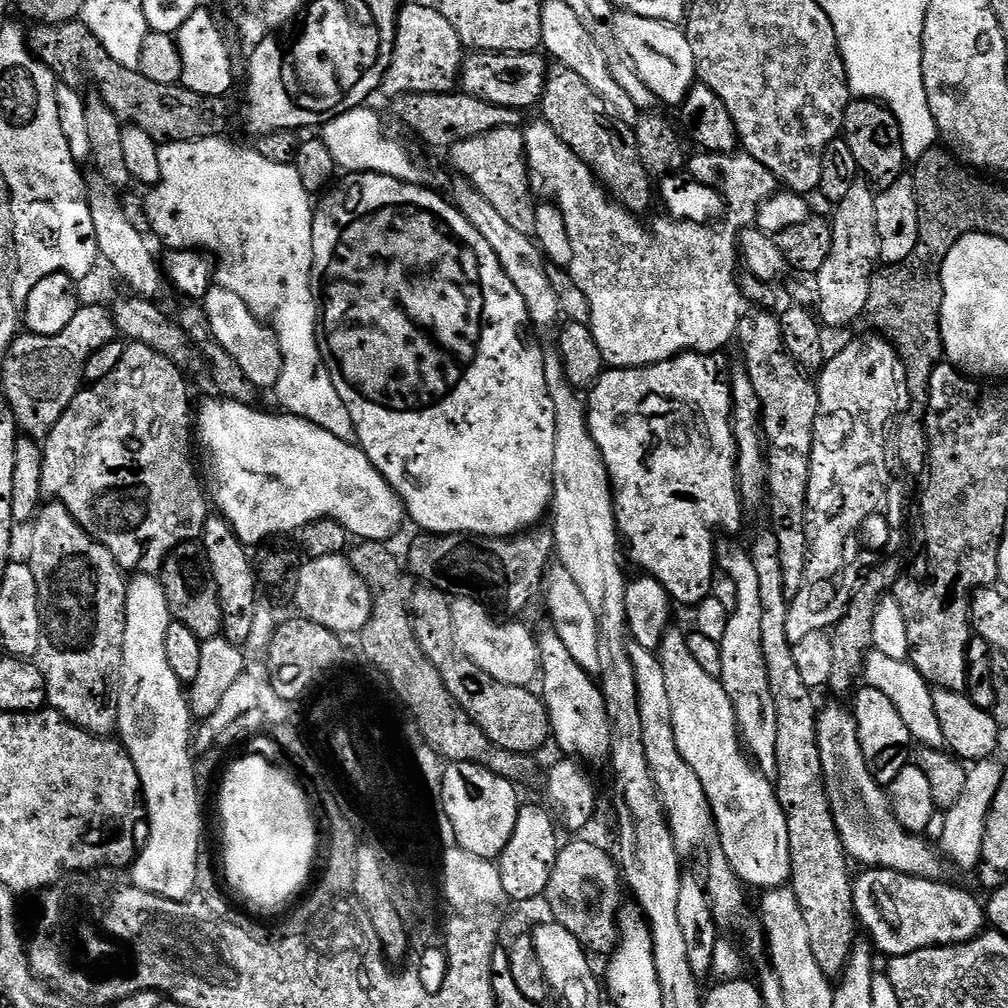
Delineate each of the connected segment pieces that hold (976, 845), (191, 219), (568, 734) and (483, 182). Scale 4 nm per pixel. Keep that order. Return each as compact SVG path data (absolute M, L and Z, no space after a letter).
M989 758L973 763L968 768L966 787L954 802L945 811L946 826L938 841L939 851L949 865L957 864L964 872L971 873L980 863L982 854L982 838L986 834L986 818L990 814L990 802L994 794L998 794L998 782L1002 782L1002 774L1005 769L996 765L995 759Z
M215 136L205 140L191 140L181 144L166 144L160 148L160 183L151 189L148 196L148 224L168 243L169 249L173 248L194 248L203 250L214 257L214 280L219 287L233 291L250 306L250 310L255 316L263 318L276 332L278 346L282 350L282 374L278 378L274 389L274 395L280 399L280 404L285 413L289 416L300 416L304 420L310 421L314 426L322 430L330 430L334 438L352 442L356 439L354 422L350 418L350 410L346 410L346 402L338 398L338 390L334 390L334 382L328 373L326 362L320 353L320 341L318 339L318 305L316 294L312 290L312 251L314 250L314 238L312 237L312 217L314 215L313 193L302 186L302 178L298 178L298 170L291 164L279 164L270 162L267 158L262 158L262 154L256 152L255 147L239 148L236 144L231 144L228 138Z
M554 630L539 633L540 646L540 676L544 680L542 699L548 711L550 736L561 748L563 755L575 758L577 761L609 759L612 750L612 723L606 710L603 696L598 694L598 684L595 679L578 662L562 638Z
M519 127L499 128L476 138L466 138L450 149L450 156L463 179L502 214L507 224L527 236L535 233L538 204L532 201L533 186L524 158L524 133Z

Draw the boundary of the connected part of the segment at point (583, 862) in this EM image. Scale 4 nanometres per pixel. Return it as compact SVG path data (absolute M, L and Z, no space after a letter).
M572 840L569 844L567 841L556 856L548 883L546 901L552 911L551 919L566 926L589 953L597 952L601 958L607 958L618 943L620 888L622 892L622 872L613 857L611 860L598 845L588 840Z

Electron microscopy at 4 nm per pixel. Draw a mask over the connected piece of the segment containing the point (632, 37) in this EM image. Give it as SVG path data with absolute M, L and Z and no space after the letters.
M617 11L614 16L614 34L625 57L632 63L632 69L642 78L649 90L657 96L661 105L673 104L679 106L683 104L686 94L692 89L692 85L697 83L696 63L694 62L694 50L690 50L688 33L683 27L666 22L658 22L654 18L642 18L638 14Z

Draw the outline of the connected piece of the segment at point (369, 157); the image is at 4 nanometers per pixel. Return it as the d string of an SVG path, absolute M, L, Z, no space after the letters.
M368 106L355 108L323 125L322 139L330 150L330 154L334 154L337 169L348 174L354 172L382 173L398 178L400 181L406 181L408 184L427 185L430 182L428 181L429 172L421 170L400 143L384 134L379 114L371 112L370 109L371 107Z

